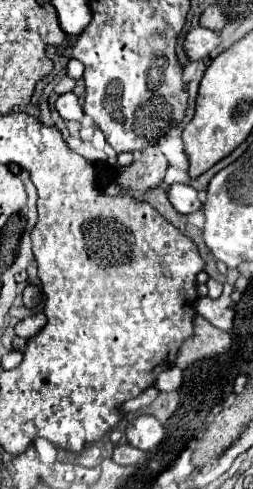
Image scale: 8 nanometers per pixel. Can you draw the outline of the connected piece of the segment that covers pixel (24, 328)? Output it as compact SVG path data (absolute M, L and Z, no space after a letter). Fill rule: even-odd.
M34 313L32 317L26 317L24 321L20 321L20 323L16 325L16 335L18 335L18 337L24 337L24 339L30 339L30 337L34 337L38 331L42 331L46 323L48 323L48 319L46 319L44 313Z

